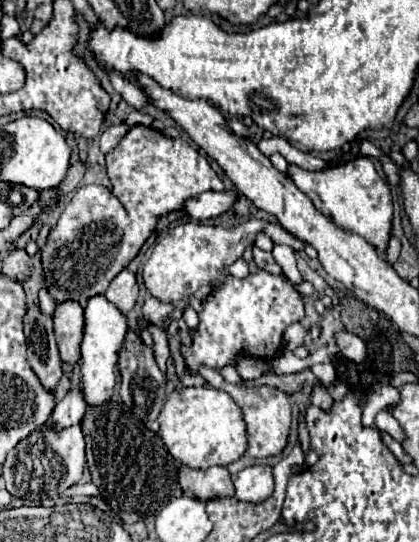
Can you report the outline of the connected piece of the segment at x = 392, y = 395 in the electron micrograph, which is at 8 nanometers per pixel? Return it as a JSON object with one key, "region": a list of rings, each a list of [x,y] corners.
{"region":[[[373,384],[371,390],[367,392],[369,400],[367,400],[367,406],[363,408],[363,426],[373,426],[375,422],[375,414],[383,408],[387,408],[391,402],[399,400],[399,390],[393,388],[393,386],[383,386],[383,384]]]}

